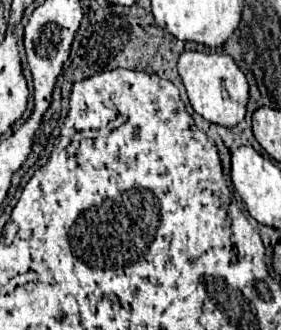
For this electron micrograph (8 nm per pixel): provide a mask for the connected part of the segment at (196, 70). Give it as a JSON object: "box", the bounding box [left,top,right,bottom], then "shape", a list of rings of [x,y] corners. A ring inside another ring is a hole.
{"box":[177,50,249,126],"shape":[[[187,50],[177,62],[179,76],[187,88],[189,102],[197,114],[219,126],[235,126],[245,118],[245,106],[249,100],[249,84],[241,68],[229,54],[207,54],[197,50]]]}

